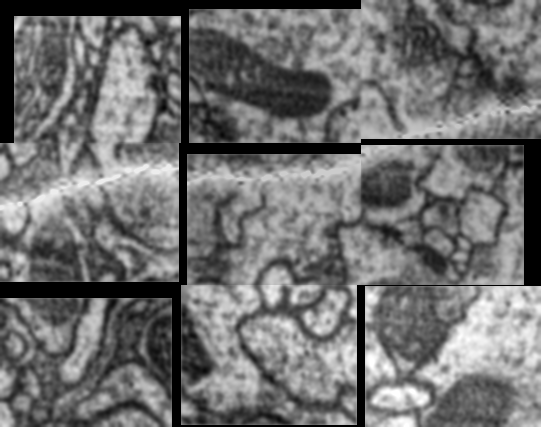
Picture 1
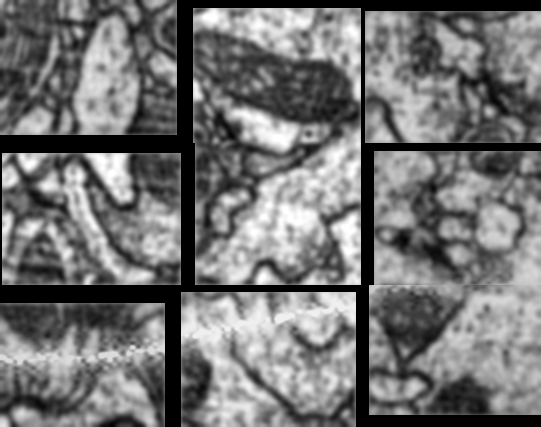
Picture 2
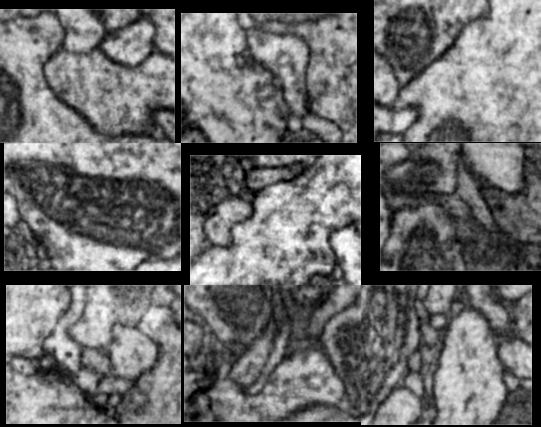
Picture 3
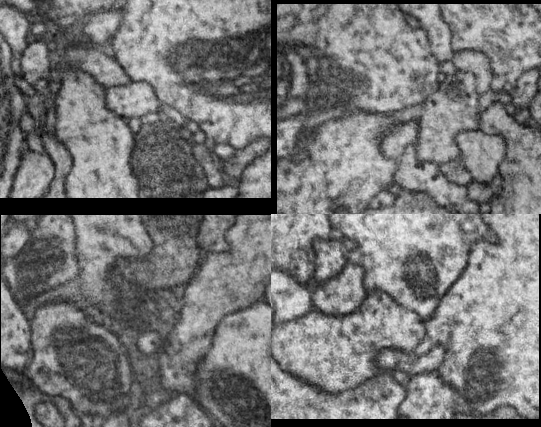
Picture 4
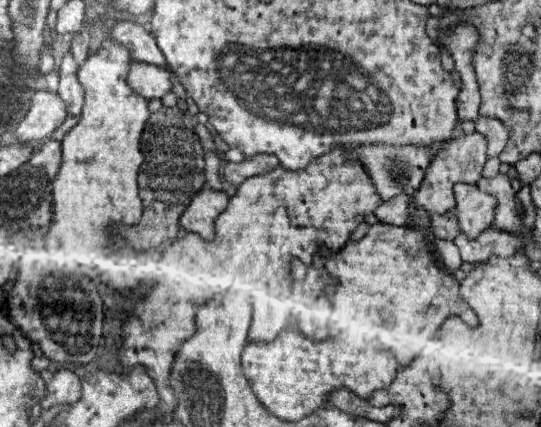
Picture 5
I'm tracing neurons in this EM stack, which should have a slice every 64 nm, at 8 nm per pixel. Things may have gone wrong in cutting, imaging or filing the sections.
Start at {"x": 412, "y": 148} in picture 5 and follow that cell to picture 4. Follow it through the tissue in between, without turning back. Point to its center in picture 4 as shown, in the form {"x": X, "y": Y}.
{"x": 396, "y": 141}

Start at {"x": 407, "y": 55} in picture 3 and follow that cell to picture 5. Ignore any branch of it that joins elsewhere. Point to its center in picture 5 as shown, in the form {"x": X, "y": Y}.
{"x": 390, "y": 291}

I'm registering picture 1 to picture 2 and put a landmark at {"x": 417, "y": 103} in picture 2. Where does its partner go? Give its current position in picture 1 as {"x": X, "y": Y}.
{"x": 411, "y": 91}

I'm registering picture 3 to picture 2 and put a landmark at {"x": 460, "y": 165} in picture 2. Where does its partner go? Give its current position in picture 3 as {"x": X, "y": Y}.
{"x": 99, "y": 294}

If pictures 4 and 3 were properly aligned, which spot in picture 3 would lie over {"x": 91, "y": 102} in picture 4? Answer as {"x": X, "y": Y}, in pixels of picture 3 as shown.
{"x": 478, "y": 352}

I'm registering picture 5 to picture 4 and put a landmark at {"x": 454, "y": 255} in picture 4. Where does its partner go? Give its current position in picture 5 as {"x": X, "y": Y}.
{"x": 424, "y": 316}

